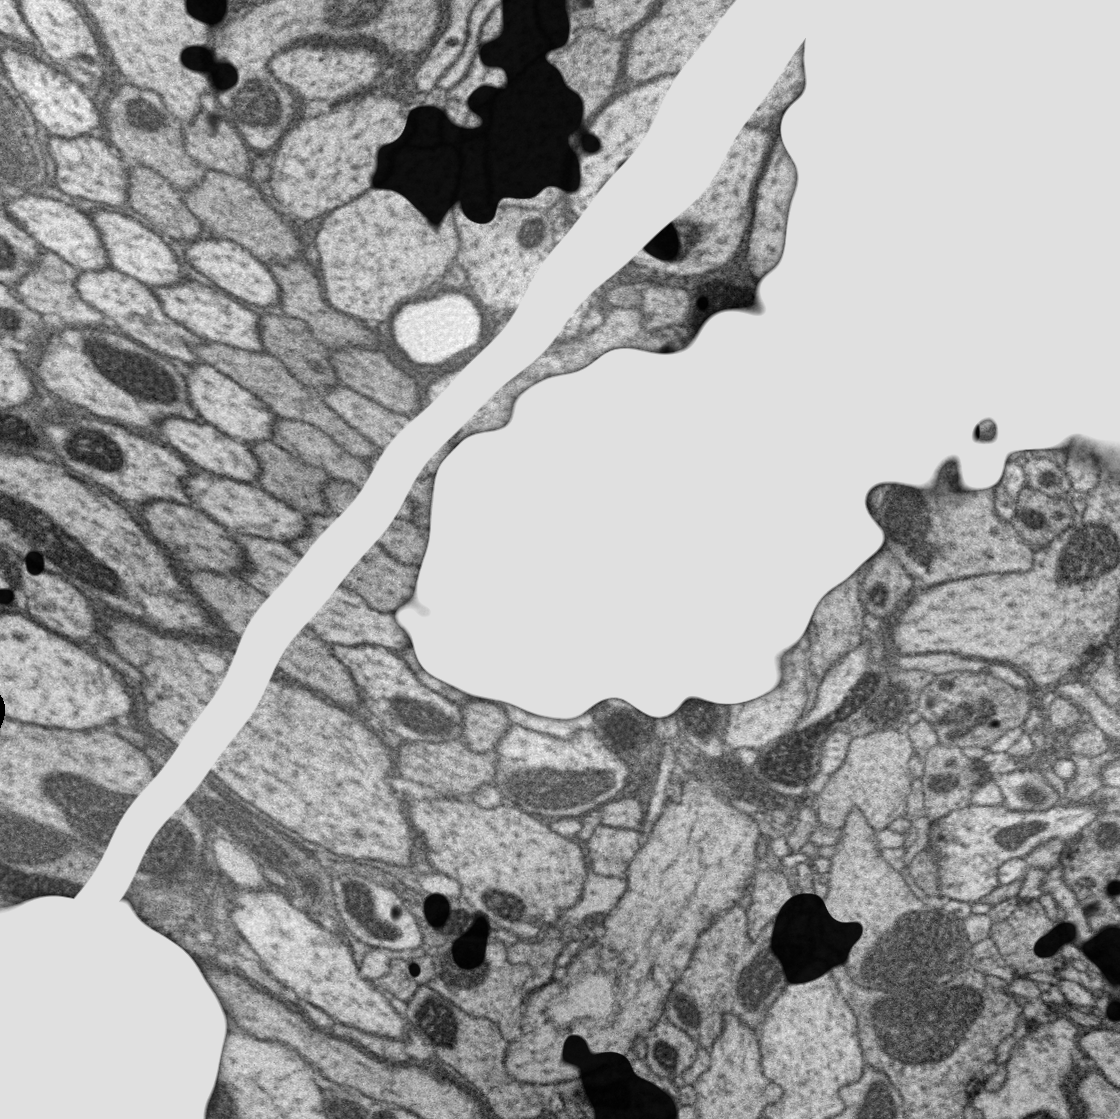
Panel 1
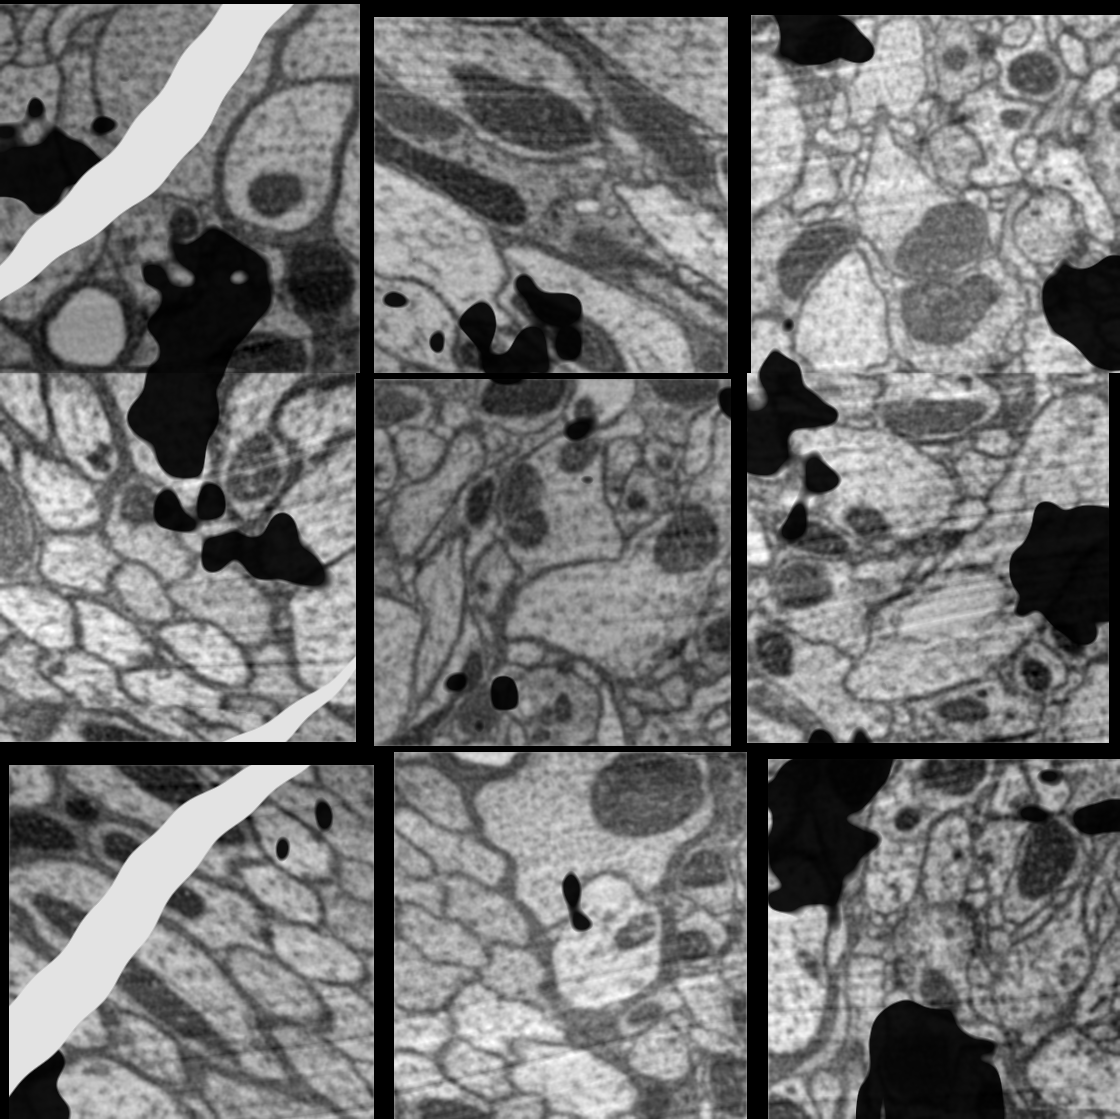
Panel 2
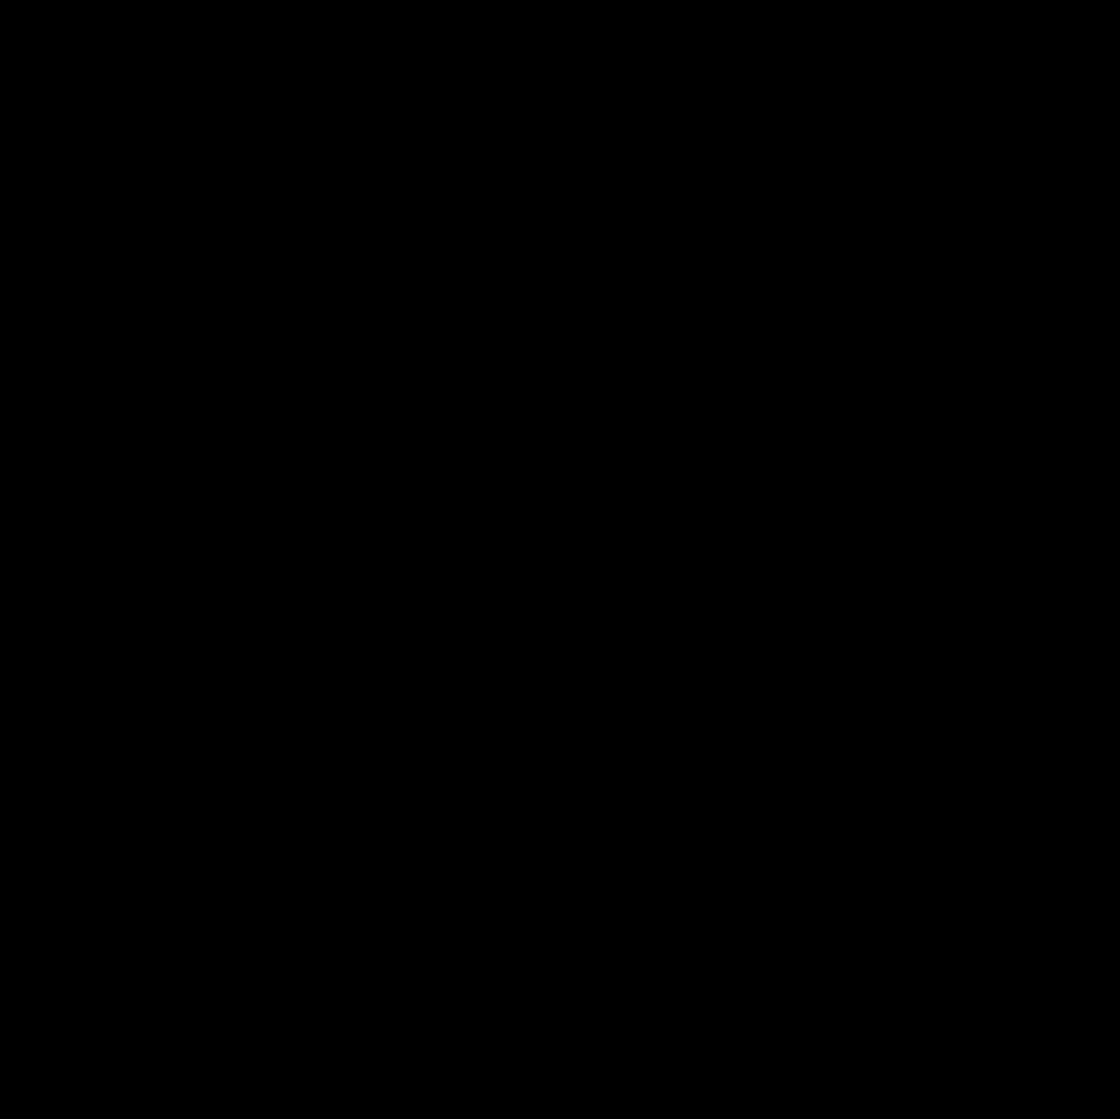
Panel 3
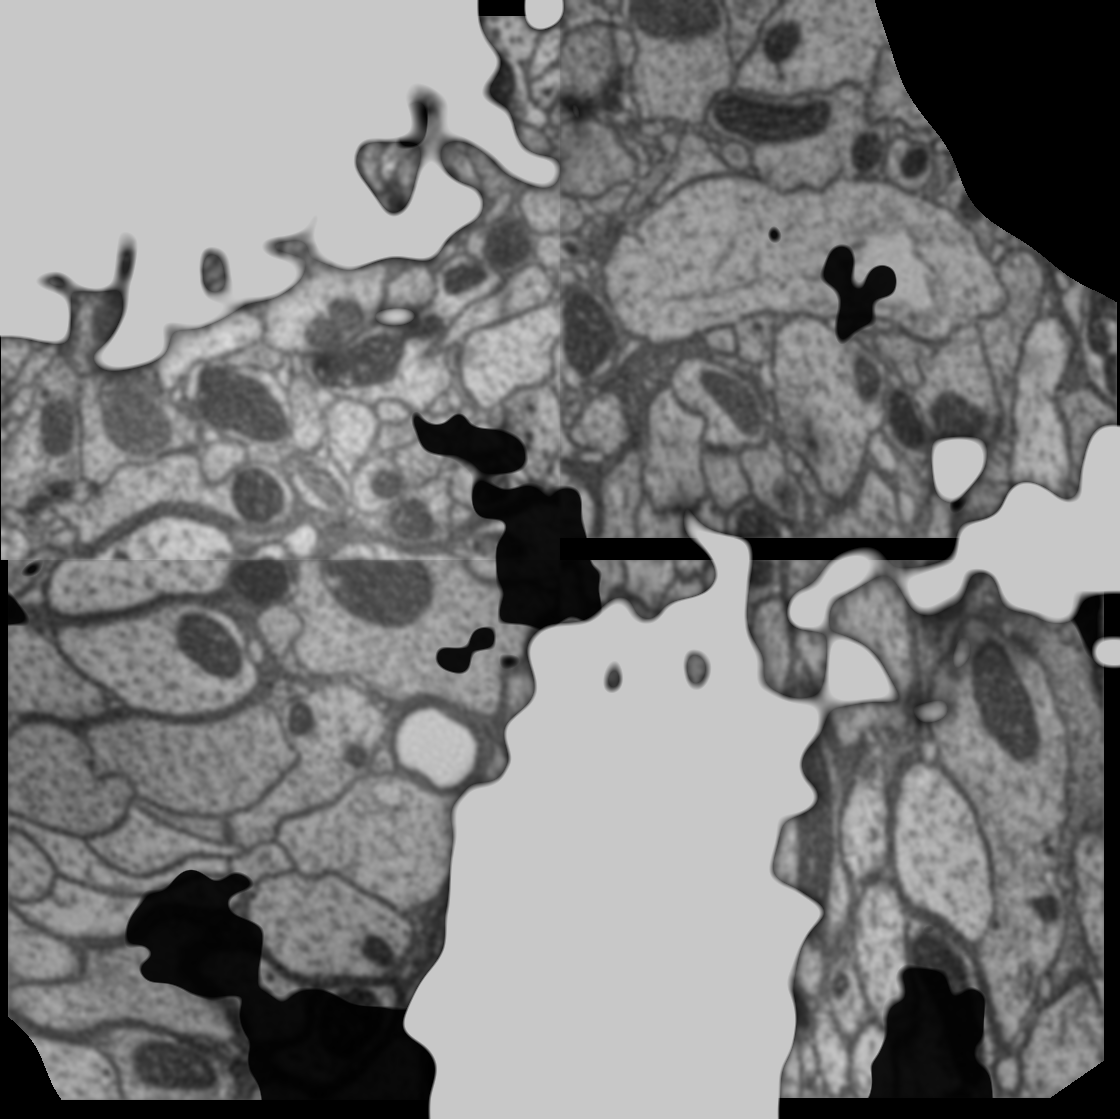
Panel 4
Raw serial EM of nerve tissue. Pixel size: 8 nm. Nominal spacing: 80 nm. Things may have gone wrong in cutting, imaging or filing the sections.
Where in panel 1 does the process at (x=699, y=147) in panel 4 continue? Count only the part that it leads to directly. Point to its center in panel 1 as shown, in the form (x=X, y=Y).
(x=771, y=897)

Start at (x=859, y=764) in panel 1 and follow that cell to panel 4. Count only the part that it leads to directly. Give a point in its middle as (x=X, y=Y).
(x=585, y=157)

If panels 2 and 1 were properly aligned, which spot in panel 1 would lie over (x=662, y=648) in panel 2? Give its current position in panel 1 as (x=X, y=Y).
(x=1089, y=644)

